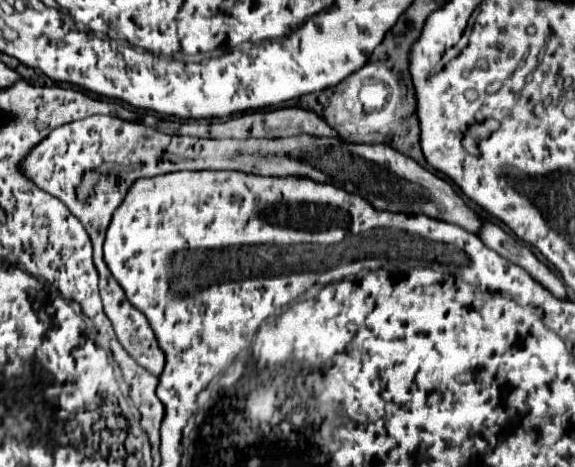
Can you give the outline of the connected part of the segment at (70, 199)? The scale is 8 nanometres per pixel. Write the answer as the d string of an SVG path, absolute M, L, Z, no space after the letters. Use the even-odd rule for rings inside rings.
M93 115L53 130L37 148L33 148L23 162L25 176L35 180L39 188L59 198L85 226L93 242L95 268L99 272L99 294L107 318L113 324L121 346L151 374L159 376L165 356L153 336L147 318L131 306L123 288L111 276L103 262L105 230L113 212L125 200L131 184L143 176L169 174L177 170L239 170L261 176L305 176L317 182L329 182L349 192L361 194L379 210L403 214L427 214L431 218L457 224L473 234L479 232L479 216L465 204L453 186L433 172L419 166L415 160L403 156L385 144L351 144L333 138L293 136L293 138L247 138L247 140L207 140L193 136L169 136L142 122L127 121L110 115ZM87 172L99 172L95 192L87 202L79 202L77 188Z

